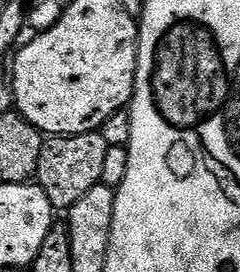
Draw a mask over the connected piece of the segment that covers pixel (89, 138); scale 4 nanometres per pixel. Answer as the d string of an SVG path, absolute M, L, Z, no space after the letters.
M101 130L79 135L55 135L47 138L40 149L40 165L36 182L44 189L48 201L56 209L69 209L88 193L97 183L101 183L104 173L104 156L110 146L104 141Z

